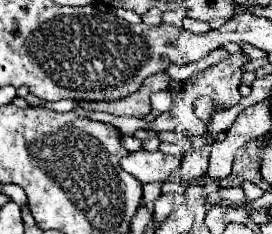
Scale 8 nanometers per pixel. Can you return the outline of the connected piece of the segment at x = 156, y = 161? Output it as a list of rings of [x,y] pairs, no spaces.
[[[130,152],[120,164],[122,168],[138,178],[142,184],[146,182],[164,182],[178,166],[178,158],[164,152]]]

